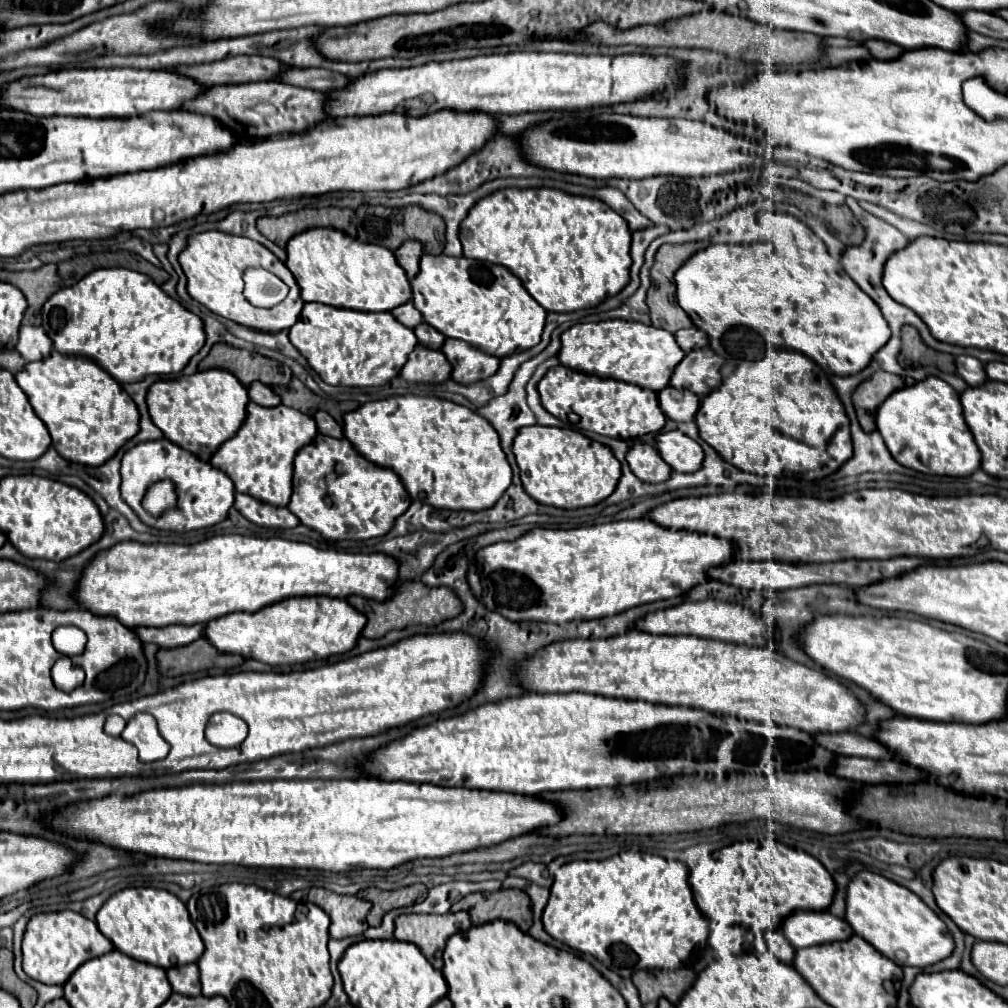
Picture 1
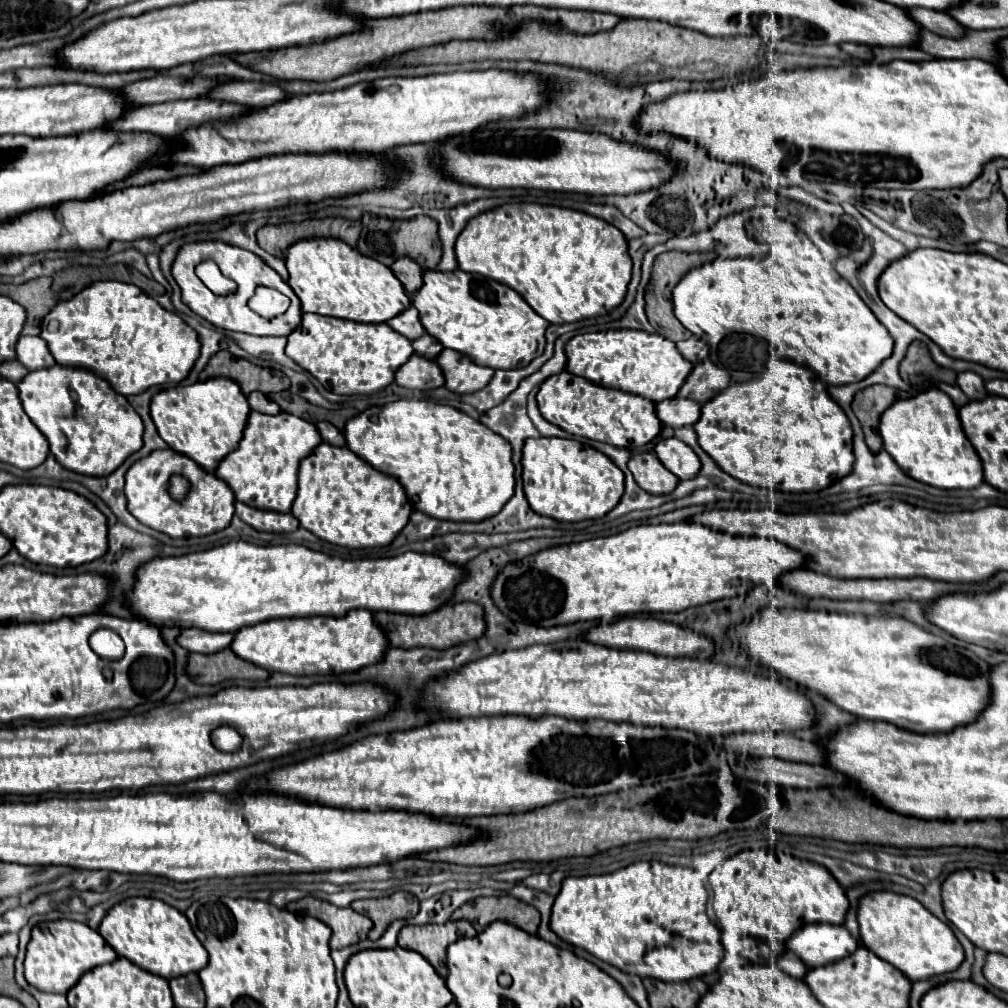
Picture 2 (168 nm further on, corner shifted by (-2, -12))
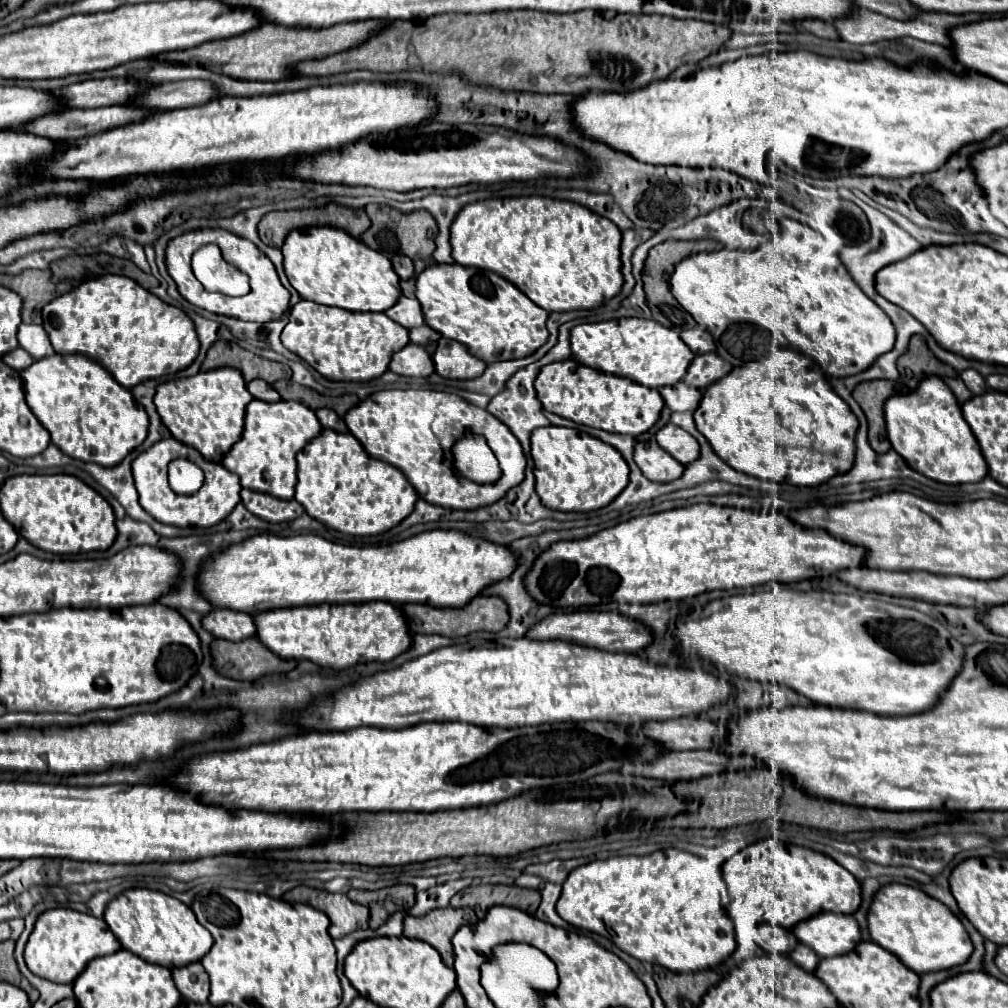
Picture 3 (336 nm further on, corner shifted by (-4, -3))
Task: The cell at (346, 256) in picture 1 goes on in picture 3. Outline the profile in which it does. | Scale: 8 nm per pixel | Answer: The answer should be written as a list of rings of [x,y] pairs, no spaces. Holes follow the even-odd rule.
[[[307,227],[307,229],[297,229],[291,231],[281,247],[283,251],[283,265],[285,265],[285,275],[293,289],[301,295],[301,299],[323,303],[323,305],[333,305],[341,307],[347,311],[387,311],[397,303],[401,297],[401,285],[399,277],[393,271],[393,265],[387,257],[381,253],[369,249],[349,233],[335,229],[335,227]]]

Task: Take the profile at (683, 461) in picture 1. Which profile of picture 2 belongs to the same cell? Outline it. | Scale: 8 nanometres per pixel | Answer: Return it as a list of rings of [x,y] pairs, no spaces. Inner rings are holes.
[[[675,436],[667,438],[667,440],[659,440],[655,446],[655,452],[657,452],[659,460],[663,462],[663,466],[667,470],[671,470],[679,480],[693,478],[701,468],[697,454]]]

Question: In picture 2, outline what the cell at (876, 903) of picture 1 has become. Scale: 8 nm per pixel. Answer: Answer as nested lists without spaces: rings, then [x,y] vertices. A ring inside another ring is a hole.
[[[869,892],[859,900],[857,922],[863,946],[899,968],[911,982],[953,972],[965,954],[949,924],[931,914],[921,902],[895,892]]]

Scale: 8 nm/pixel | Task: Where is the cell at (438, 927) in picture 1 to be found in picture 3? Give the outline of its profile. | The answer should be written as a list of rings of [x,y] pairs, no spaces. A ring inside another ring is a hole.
[[[453,907],[435,909],[423,917],[407,915],[403,921],[403,935],[433,945],[439,951],[443,963],[447,967],[453,967],[451,937],[467,921],[469,921],[467,911],[465,909],[453,909]]]

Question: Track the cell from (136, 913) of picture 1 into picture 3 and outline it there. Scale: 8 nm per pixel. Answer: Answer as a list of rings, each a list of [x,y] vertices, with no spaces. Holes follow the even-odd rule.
[[[127,889],[107,905],[103,919],[127,951],[167,969],[201,961],[213,945],[213,937],[197,923],[193,911],[161,891]]]

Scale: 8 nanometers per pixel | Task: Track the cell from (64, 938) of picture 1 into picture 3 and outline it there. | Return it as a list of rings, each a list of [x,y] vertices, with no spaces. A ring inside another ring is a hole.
[[[49,909],[37,917],[35,929],[29,935],[25,963],[39,977],[53,979],[55,983],[73,983],[91,959],[111,955],[119,951],[119,947],[117,937],[105,927],[103,919],[73,909]]]

